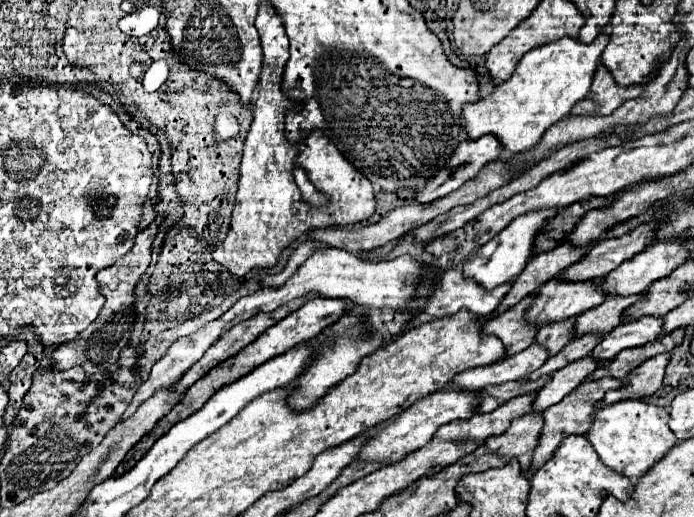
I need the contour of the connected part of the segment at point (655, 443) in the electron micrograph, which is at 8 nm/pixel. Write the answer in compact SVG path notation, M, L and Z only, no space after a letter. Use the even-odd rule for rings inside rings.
M622 400L600 408L588 432L588 440L608 468L628 476L632 482L646 474L672 446L678 444L668 428L668 410L644 400Z

